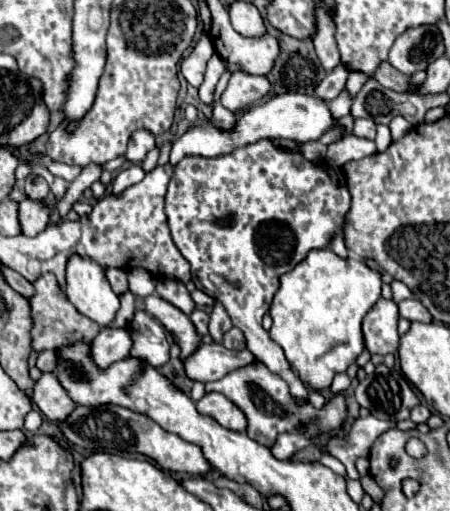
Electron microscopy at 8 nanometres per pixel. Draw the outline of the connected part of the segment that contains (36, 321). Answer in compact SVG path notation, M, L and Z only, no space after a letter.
M53 274L41 276L33 282L35 294L29 300L31 306L31 318L33 318L33 328L31 328L31 348L33 352L43 352L43 350L53 350L69 340L93 340L99 332L99 324L89 320L87 316L79 314L77 308L69 302L65 292L61 290L57 278Z

